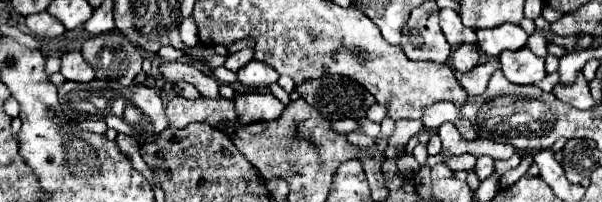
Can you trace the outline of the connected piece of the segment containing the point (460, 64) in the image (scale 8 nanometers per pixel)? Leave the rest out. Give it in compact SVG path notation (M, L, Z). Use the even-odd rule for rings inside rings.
M463 44L453 50L453 64L457 72L469 72L473 66L479 64L479 60L481 56L475 44Z

